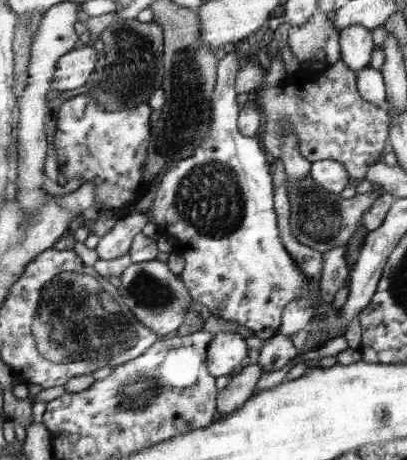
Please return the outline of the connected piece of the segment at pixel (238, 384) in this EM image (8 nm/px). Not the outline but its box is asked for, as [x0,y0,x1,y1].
[218,362,263,417]

